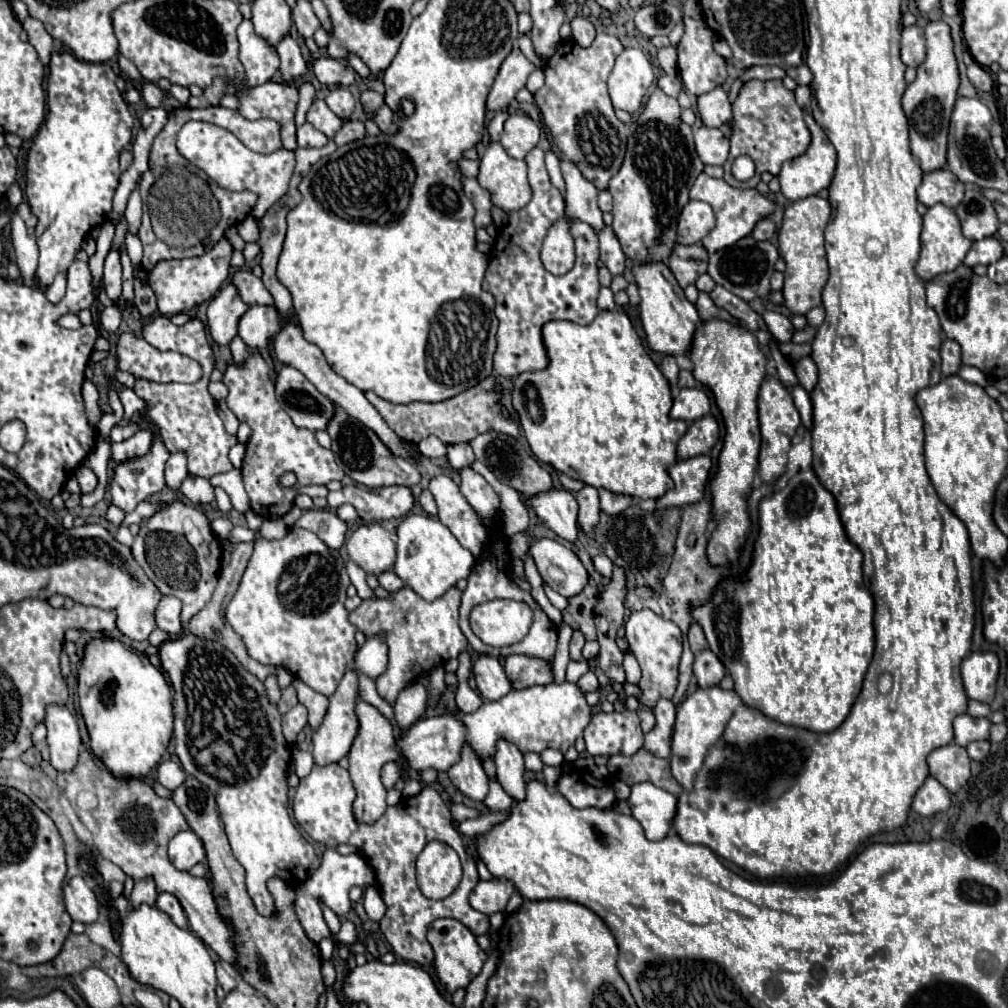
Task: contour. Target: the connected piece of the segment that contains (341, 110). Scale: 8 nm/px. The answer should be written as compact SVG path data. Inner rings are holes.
M337 87L333 91L329 91L329 95L325 97L325 103L329 105L329 109L339 115L341 119L349 119L349 115L353 113L355 109L355 99L353 95L349 93L349 89L345 87Z

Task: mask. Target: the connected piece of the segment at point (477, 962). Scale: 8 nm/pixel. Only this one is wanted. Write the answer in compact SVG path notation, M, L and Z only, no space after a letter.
M455 919L433 921L427 931L427 939L435 951L435 969L437 969L439 981L449 993L453 993L459 987L467 987L481 973L483 963L487 961L487 953L479 947L475 935Z

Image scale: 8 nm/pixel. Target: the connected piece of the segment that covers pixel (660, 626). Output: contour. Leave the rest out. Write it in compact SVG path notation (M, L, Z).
M641 609L641 611L633 611L625 623L625 635L629 641L629 647L643 671L643 677L639 681L639 687L643 691L641 695L641 703L647 705L649 709L655 707L655 703L665 697L671 699L677 687L677 667L679 667L679 657L683 651L683 635L681 629L673 623L667 621L663 617L659 617L657 613L653 613L651 609Z

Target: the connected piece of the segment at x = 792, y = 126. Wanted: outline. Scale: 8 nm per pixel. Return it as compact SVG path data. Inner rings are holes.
M757 79L747 81L741 87L737 101L733 103L733 117L735 117L735 131L731 135L731 151L729 151L729 159L723 165L725 169L723 179L731 187L745 189L745 187L755 187L759 183L759 179L749 179L741 183L731 175L731 163L739 155L749 155L755 161L755 169L757 169L755 177L759 177L765 171L777 175L785 161L803 155L811 143L811 133L803 121L803 111L795 103L793 91L785 89L781 81L757 81Z

